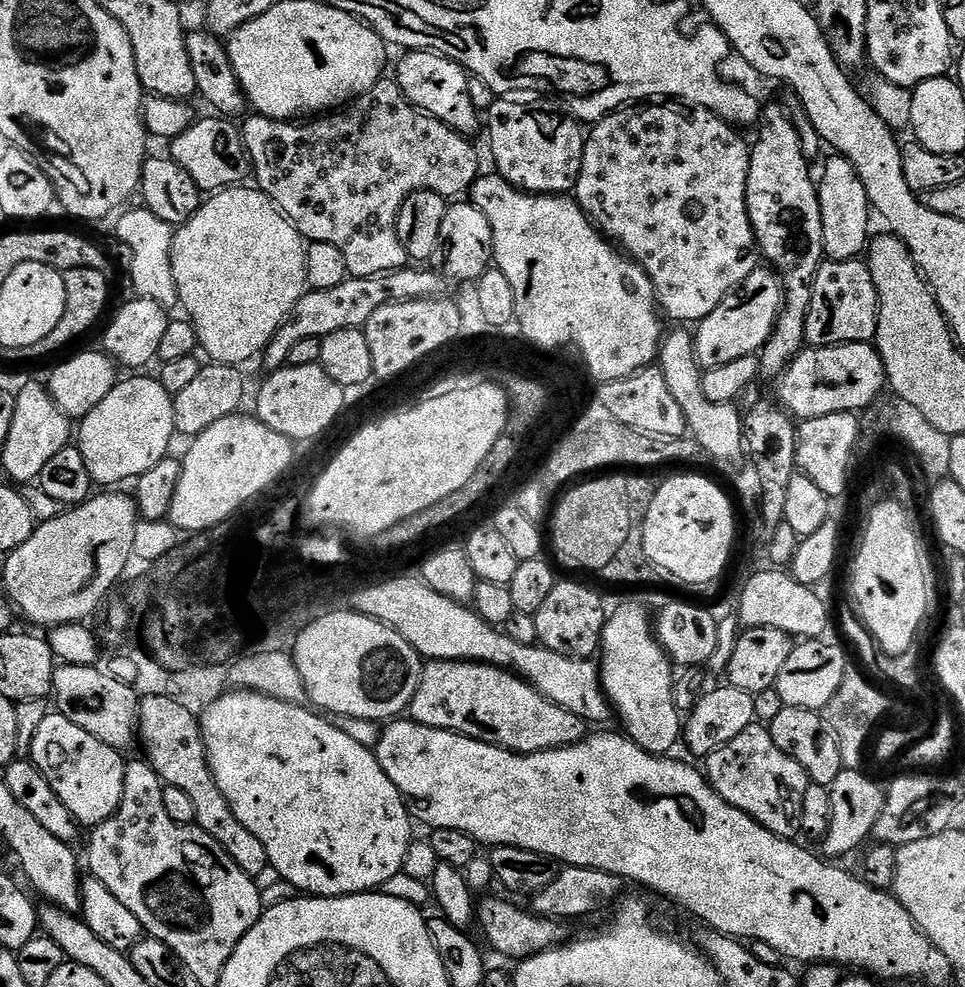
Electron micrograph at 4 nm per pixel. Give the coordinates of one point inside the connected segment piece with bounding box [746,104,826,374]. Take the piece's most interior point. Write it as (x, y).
(783, 202)

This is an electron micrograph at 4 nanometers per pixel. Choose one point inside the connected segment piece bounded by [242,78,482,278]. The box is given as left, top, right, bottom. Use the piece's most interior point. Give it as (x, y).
(343, 179)

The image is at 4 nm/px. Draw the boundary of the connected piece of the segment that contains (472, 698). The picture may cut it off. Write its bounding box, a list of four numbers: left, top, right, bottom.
[410,660,586,752]

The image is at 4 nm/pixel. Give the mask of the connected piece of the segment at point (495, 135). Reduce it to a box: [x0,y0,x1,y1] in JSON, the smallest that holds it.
[486,99,586,194]

